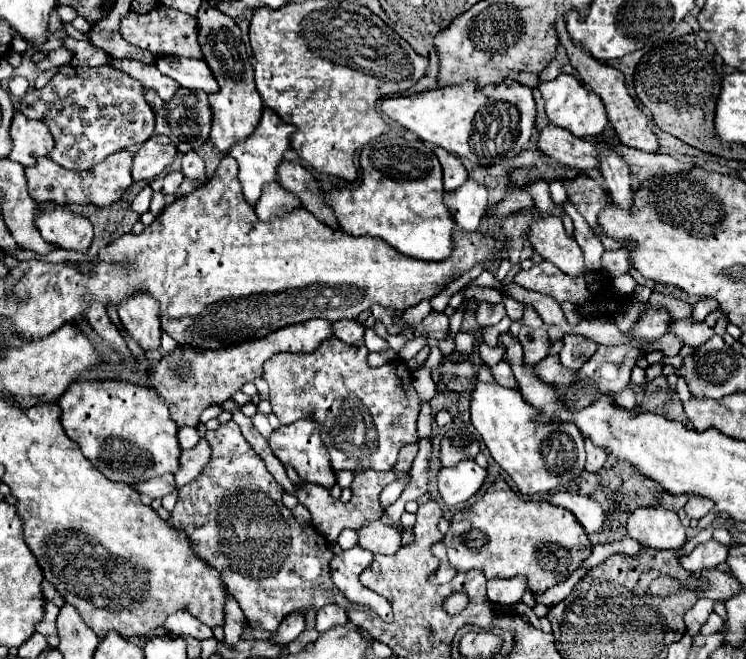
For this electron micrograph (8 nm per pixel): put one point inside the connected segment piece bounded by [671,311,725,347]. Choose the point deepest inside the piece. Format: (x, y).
(695, 334)

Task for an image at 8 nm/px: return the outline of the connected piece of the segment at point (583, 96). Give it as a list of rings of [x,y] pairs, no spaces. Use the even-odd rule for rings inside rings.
[[[561,73],[553,81],[541,83],[539,91],[541,91],[543,99],[545,99],[545,111],[547,111],[547,117],[551,119],[551,123],[575,133],[577,137],[597,135],[599,131],[603,131],[609,125],[601,99],[593,91],[585,89],[575,75]]]

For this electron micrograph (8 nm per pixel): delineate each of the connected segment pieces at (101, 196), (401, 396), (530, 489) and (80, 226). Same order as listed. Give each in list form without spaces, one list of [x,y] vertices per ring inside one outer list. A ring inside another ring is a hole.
[[[117,151],[111,157],[107,157],[103,163],[95,165],[89,171],[67,171],[49,157],[41,157],[35,167],[27,167],[25,175],[29,181],[29,193],[31,197],[39,201],[57,201],[59,205],[65,205],[69,201],[73,203],[93,203],[99,207],[109,207],[113,201],[121,199],[121,195],[131,187],[131,155],[127,151]]]
[[[337,337],[325,339],[311,353],[279,353],[265,361],[263,379],[269,383],[269,401],[273,413],[281,423],[295,423],[299,419],[311,419],[319,425],[321,439],[331,453],[331,465],[335,471],[391,471],[397,453],[407,443],[417,443],[417,415],[419,415],[419,395],[415,393],[411,381],[413,375],[403,361],[391,361],[381,367],[371,367],[367,363],[367,347],[345,345]]]
[[[481,367],[477,371],[477,381],[475,381],[475,389],[473,389],[471,397],[473,397],[471,399],[471,423],[483,437],[491,457],[511,475],[511,479],[517,483],[519,493],[523,497],[555,491],[571,481],[569,473],[585,471],[585,447],[583,447],[583,437],[581,437],[579,429],[571,423],[547,423],[547,425],[535,423],[537,411],[529,403],[523,401],[519,389],[507,389],[507,387],[501,387],[499,383],[495,383],[495,379],[487,367]]]
[[[63,207],[51,213],[39,213],[35,217],[35,223],[39,223],[41,237],[61,249],[87,251],[93,241],[93,225],[89,219],[67,213]]]

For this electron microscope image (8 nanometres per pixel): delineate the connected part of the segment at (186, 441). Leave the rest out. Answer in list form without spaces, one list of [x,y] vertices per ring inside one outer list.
[[[181,427],[179,429],[179,445],[181,445],[181,449],[189,449],[189,447],[193,447],[201,437],[199,437],[199,431],[195,429],[195,427]]]

